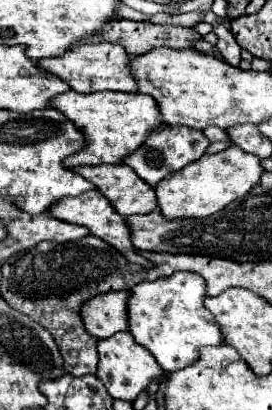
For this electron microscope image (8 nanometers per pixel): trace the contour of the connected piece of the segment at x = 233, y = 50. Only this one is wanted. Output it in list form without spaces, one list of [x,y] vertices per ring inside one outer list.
[[[223,25],[213,27],[213,31],[215,31],[217,37],[219,37],[217,49],[219,49],[219,53],[223,55],[223,59],[225,59],[229,65],[239,65],[239,61],[241,61],[241,47],[239,47],[239,43],[235,41],[233,33],[231,33],[227,27],[223,27]]]

